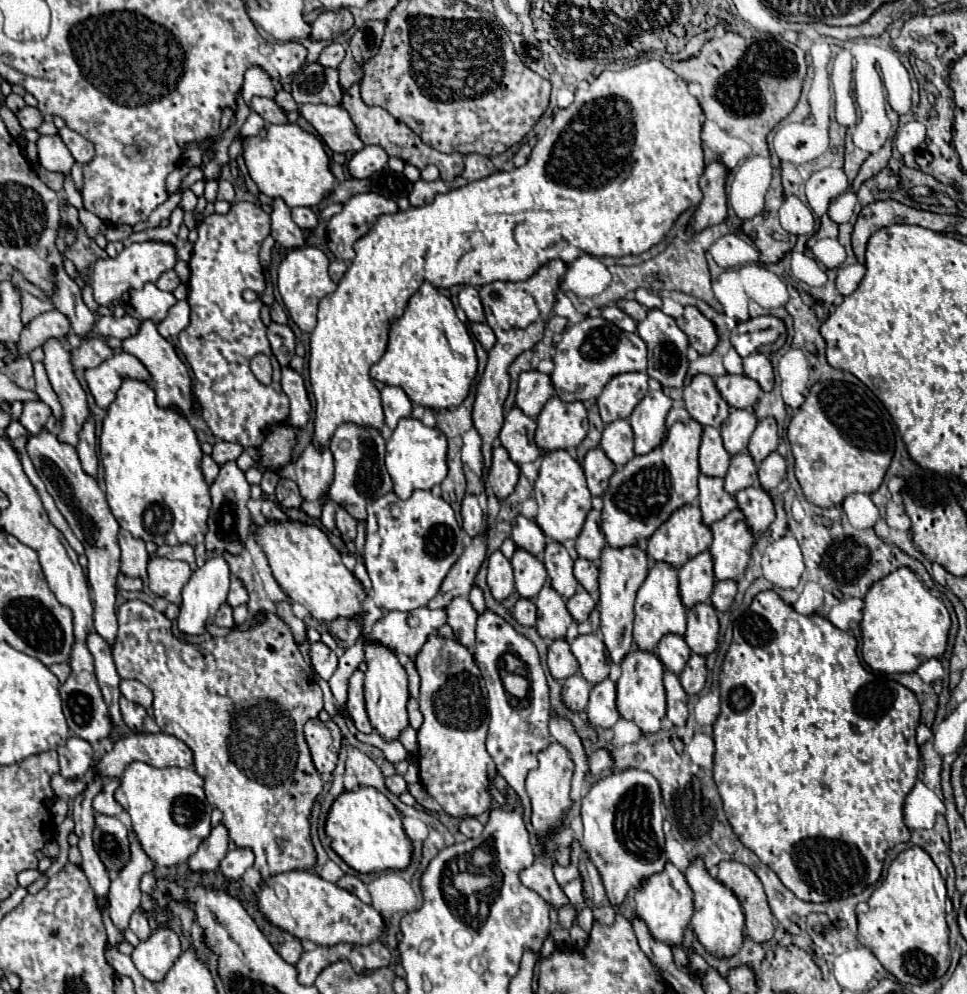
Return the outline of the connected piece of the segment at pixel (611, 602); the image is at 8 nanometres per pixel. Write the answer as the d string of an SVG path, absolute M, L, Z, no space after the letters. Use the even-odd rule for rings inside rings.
M603 546L599 558L599 612L601 612L601 632L603 642L611 654L611 660L619 664L623 656L633 648L633 604L645 574L649 572L649 554L641 546Z

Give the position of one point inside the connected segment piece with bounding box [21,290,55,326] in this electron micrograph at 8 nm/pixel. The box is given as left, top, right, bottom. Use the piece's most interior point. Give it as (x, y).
(32, 306)

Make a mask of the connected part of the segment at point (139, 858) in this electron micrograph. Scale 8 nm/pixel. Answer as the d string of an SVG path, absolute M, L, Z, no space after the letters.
M131 832L131 860L125 864L121 874L111 880L111 892L109 892L109 916L117 930L127 930L131 914L141 904L141 890L139 882L141 876L147 872L153 872L155 862L141 850L141 842Z

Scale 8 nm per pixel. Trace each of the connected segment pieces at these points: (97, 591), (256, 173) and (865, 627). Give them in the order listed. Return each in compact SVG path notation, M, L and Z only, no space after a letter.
M47 428L39 434L27 436L27 454L39 474L39 478L45 482L47 492L53 496L59 512L65 516L69 528L75 532L75 536L85 546L85 556L89 560L87 566L87 578L91 584L91 594L95 602L95 630L113 644L117 636L117 618L115 618L115 594L117 594L117 574L119 574L119 546L117 546L117 534L119 524L113 518L105 494L99 488L95 478L89 478L89 474L83 472L77 452L73 446L61 442L55 434L51 434Z
M297 124L267 126L265 138L255 136L243 144L243 158L257 188L271 198L281 196L289 208L317 206L327 194L333 192L335 176L323 142L301 130Z
M899 568L875 582L865 596L861 620L863 660L877 672L915 672L921 662L943 656L949 626L945 604L929 594L913 570Z

